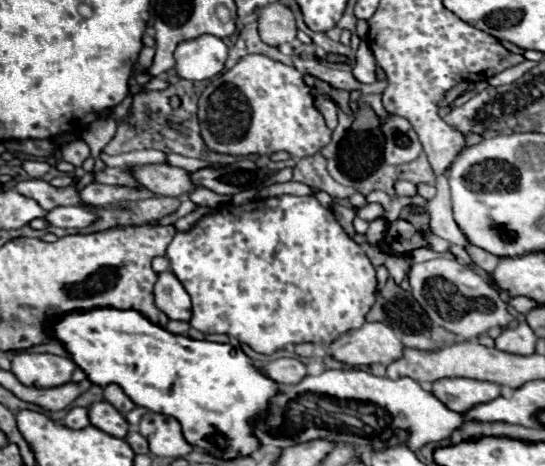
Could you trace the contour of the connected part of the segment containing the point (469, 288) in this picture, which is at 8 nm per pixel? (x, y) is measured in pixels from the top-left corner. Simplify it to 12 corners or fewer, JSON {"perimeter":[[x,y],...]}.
{"perimeter":[[410,264],[430,322],[464,340],[514,318],[470,266]]}

